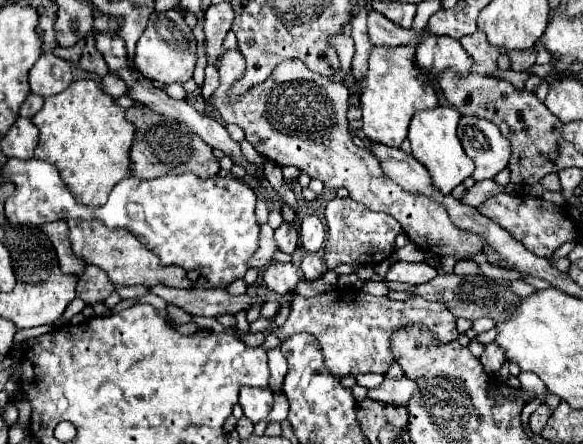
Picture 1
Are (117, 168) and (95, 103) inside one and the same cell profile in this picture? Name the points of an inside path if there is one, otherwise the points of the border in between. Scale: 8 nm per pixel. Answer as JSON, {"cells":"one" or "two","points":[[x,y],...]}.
{"cells":"one","points":[[98,160],[96,138]]}

